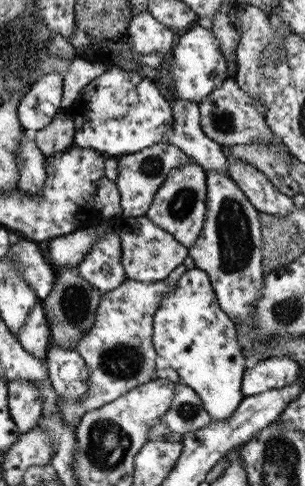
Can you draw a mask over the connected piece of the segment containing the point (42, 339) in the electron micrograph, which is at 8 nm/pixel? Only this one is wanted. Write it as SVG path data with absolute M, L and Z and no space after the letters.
M41 304L31 309L23 328L17 334L26 351L45 362L50 344L50 328Z

